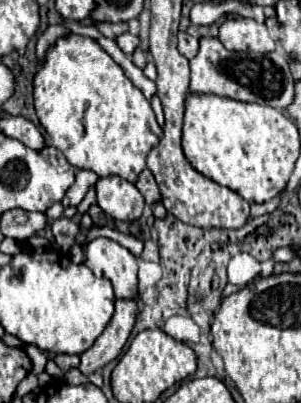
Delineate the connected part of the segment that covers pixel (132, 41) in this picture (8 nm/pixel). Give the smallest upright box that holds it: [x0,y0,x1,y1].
[117,33,139,55]

